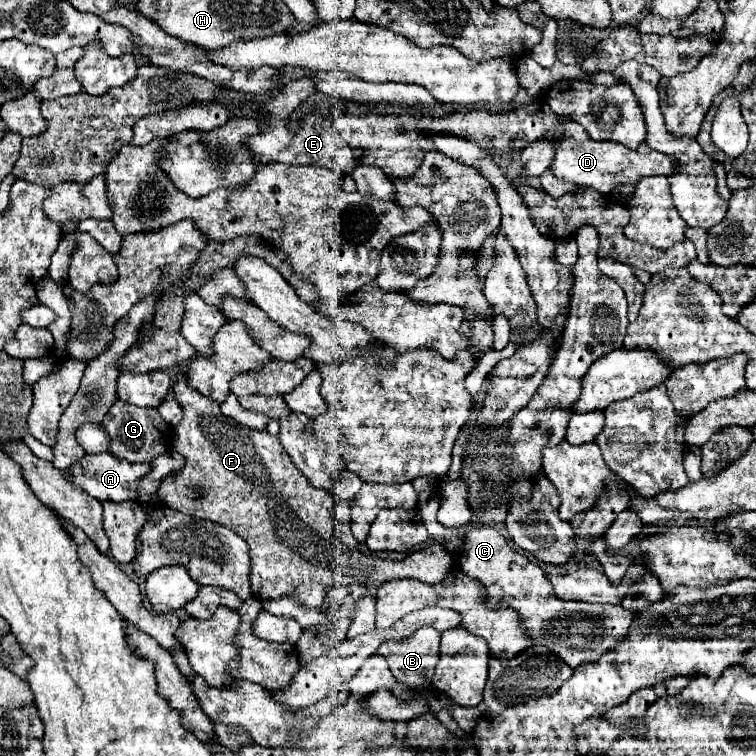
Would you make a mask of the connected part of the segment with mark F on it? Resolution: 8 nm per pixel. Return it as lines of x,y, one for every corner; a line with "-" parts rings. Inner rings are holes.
178,373
172,391
174,399
180,403
184,411
182,423
174,429
172,445
178,453
186,457
186,465
178,473
164,477
164,487
158,489
158,497
170,509
176,509
196,519
210,519
216,521
218,525
232,529
250,545
252,555
250,583
252,595
258,601
278,599
280,595
288,595
288,591
296,591
296,599
300,599
300,603
304,603
306,607
320,607
318,601
326,595
328,587
348,585
354,583
356,579
366,579
366,583
374,585
392,579
420,579
426,583
438,583
450,571
452,553
436,543
416,549
404,561
384,561
340,543
332,533
332,509
334,509
332,495
308,483
308,479
296,469
296,465
292,463
292,459
288,457
288,453
284,451
276,437
272,437
266,431
252,431
244,425
238,425
234,419
224,417
220,413
220,407
210,399
204,399
204,395
200,395
196,389
192,389
186,383
186,375
182,373
-
196,489
202,489
200,499
192,499

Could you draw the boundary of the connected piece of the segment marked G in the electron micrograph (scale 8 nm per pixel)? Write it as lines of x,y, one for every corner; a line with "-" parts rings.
118,399
106,413
102,427
110,435
110,451
120,455
120,459
128,459
130,463
150,463
154,453
166,453
170,449
172,427
158,415
158,409
140,409

